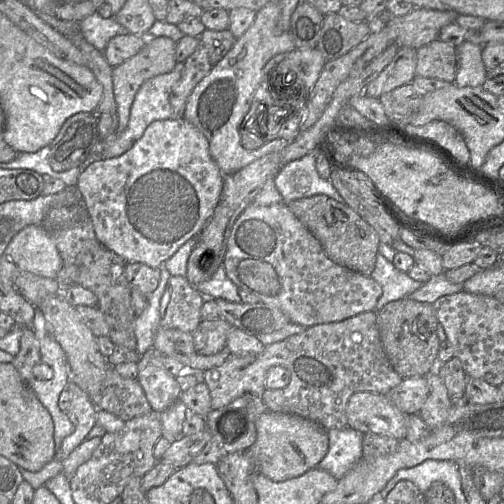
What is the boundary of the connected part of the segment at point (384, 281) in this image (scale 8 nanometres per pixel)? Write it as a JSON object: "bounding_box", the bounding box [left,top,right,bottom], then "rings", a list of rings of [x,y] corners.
{"bounding_box":[370,253,423,311],"rings":[[[380,253],[376,256],[375,268],[370,277],[382,287],[382,295],[377,302],[375,311],[379,311],[389,302],[409,297],[423,284],[413,280],[408,273],[398,270]]]}

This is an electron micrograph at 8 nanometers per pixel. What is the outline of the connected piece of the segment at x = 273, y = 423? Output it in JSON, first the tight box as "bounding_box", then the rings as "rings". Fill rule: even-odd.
{"bounding_box":[249,410,328,482],"rings":[[[266,410],[255,425],[257,436],[249,447],[250,455],[257,462],[258,471],[275,482],[298,477],[318,467],[328,452],[328,430],[307,418]]]}

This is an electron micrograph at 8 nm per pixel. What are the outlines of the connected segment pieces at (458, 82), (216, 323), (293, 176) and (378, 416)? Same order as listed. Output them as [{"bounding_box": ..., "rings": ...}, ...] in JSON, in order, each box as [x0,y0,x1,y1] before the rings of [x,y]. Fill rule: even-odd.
[{"bounding_box":[454,41,487,87],"rings":[[[464,41],[456,47],[457,71],[454,84],[458,87],[481,87],[487,70],[482,62],[482,46]]]},{"bounding_box":[193,317,232,356],"rings":[[[222,317],[214,320],[202,320],[193,333],[196,352],[209,356],[225,349],[231,328],[232,325]]]},{"bounding_box":[274,151,346,205],"rings":[[[315,151],[284,165],[274,176],[274,183],[286,205],[317,194],[327,195],[346,204],[330,179],[323,179],[318,174]]]},{"bounding_box":[346,391,407,441],"rings":[[[368,391],[352,394],[346,405],[349,427],[362,433],[391,436],[399,441],[406,435],[407,415],[385,395]]]}]

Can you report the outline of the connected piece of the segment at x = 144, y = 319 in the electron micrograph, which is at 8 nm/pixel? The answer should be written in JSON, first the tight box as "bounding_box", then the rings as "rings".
{"bounding_box":[134,267,172,355],"rings":[[[164,267],[160,268],[160,271],[159,285],[148,297],[148,306],[145,311],[134,321],[134,332],[137,340],[136,351],[140,355],[154,346],[155,334],[160,328],[161,300],[172,276]]]}

